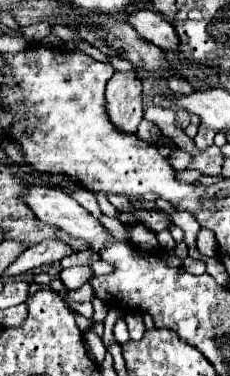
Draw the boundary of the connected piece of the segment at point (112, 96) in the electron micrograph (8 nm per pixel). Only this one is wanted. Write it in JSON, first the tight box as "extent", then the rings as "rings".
{"extent":[107,70,143,134],"rings":[[[137,70],[115,72],[111,76],[107,82],[107,112],[117,128],[129,130],[129,134],[137,132],[137,126],[143,120],[141,76]]]}

